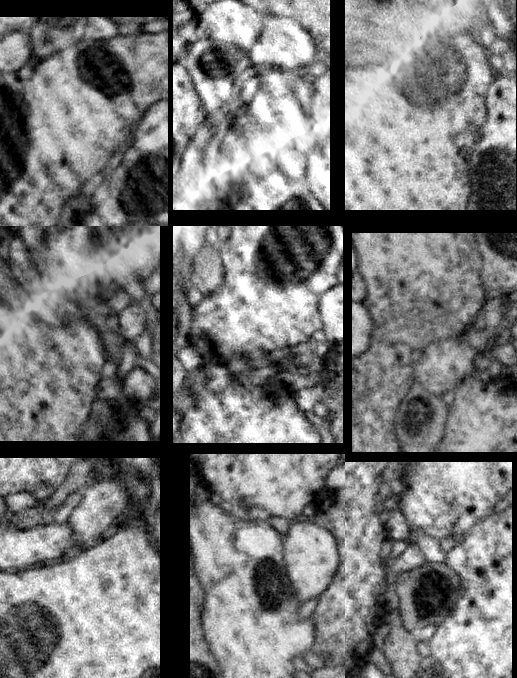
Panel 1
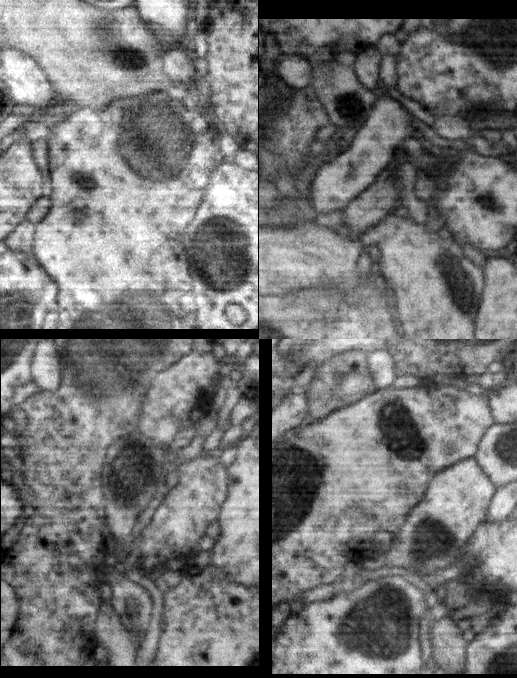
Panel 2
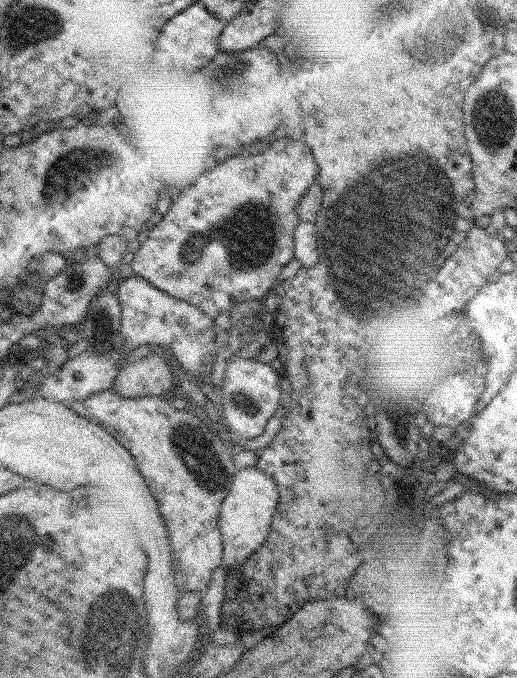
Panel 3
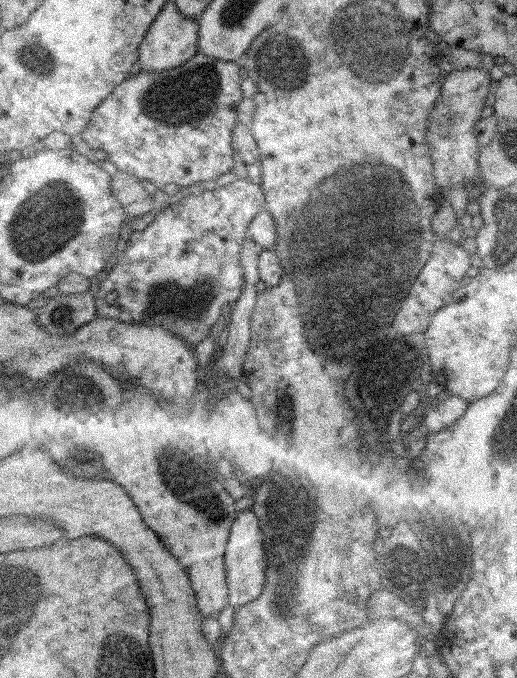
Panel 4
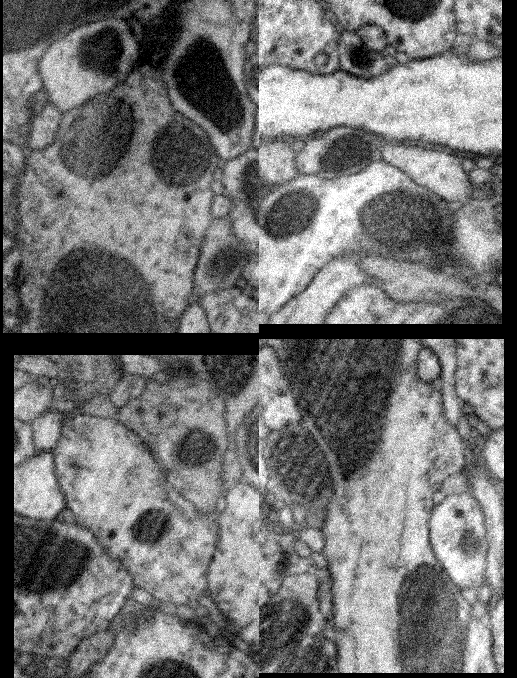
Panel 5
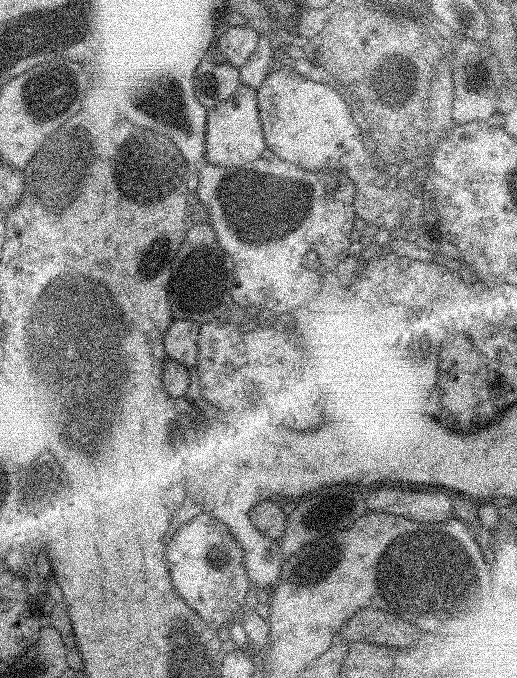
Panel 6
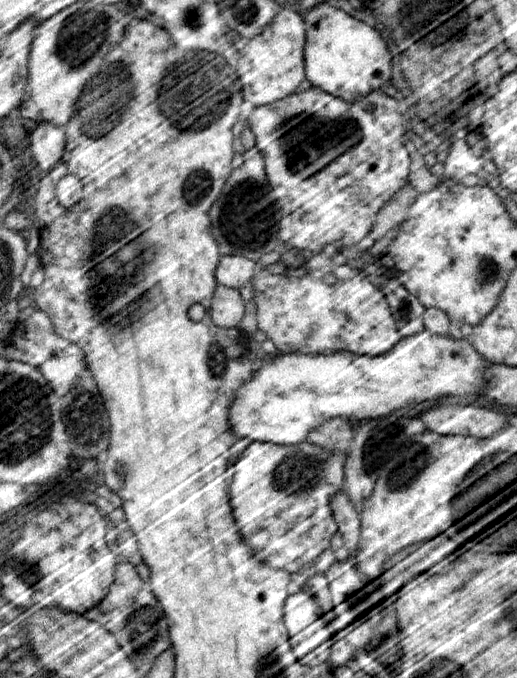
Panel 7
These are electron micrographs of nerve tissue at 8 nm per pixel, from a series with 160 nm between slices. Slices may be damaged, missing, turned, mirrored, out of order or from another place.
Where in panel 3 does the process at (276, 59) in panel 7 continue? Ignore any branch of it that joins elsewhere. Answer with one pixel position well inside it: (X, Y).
(193, 40)

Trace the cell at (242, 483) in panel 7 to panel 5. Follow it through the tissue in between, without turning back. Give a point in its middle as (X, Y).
(457, 531)

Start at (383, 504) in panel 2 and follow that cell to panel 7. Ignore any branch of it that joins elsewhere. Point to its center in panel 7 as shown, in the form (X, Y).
(346, 58)

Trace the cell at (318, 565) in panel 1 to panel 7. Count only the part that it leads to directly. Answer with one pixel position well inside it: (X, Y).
(309, 636)

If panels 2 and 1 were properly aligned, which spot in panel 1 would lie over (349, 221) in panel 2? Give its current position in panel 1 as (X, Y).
(117, 499)

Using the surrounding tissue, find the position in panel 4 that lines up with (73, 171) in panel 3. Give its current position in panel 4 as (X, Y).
(47, 199)

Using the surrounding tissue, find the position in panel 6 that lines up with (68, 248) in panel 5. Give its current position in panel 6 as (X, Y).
(49, 281)

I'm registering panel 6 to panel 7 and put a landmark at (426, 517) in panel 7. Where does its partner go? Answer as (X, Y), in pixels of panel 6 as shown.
(353, 594)

